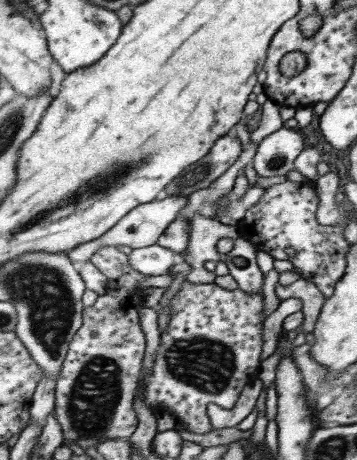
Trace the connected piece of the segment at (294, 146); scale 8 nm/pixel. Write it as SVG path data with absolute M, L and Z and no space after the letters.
M284 127L264 138L253 160L257 175L274 177L286 175L294 169L297 155L304 149L304 137L296 128Z

